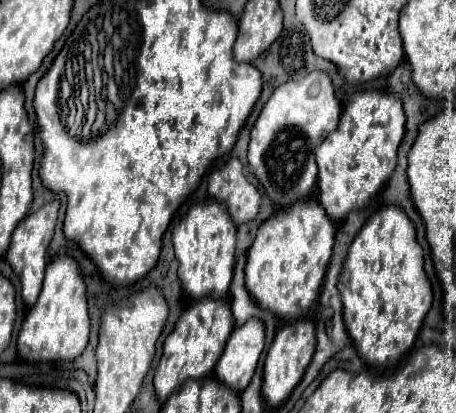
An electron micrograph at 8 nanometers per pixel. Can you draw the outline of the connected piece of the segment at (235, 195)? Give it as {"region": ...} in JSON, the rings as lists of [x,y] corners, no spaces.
{"region":[[[230,158],[208,176],[208,194],[230,208],[236,224],[250,222],[258,214],[260,192],[244,176],[244,166],[238,158]]]}

